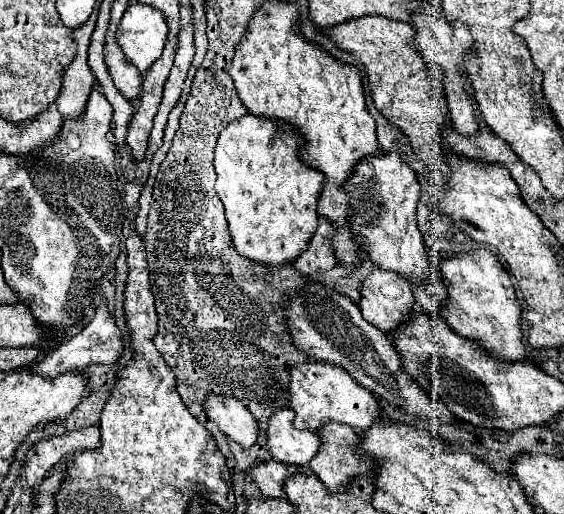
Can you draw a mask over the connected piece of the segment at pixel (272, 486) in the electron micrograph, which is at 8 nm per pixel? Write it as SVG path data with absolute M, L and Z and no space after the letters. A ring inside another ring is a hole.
M268 460L268 462L256 462L252 468L250 468L250 478L252 482L260 488L260 492L264 496L270 496L270 498L282 498L284 496L284 478L294 474L294 472L306 472L306 474L312 474L310 468L298 468L298 466L292 466L292 464L282 464L282 462L276 462L276 460Z

